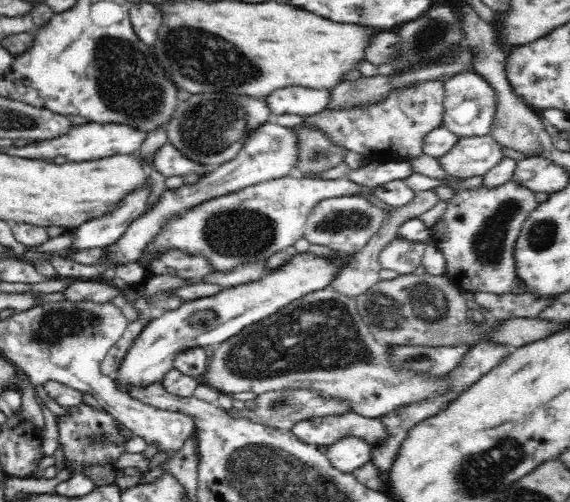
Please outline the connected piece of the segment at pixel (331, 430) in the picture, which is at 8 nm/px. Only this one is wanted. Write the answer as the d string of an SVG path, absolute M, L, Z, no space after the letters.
M352 411L300 420L292 426L291 432L302 442L316 447L329 447L341 438L356 436L366 441L371 450L381 447L389 437L381 418L366 418Z

